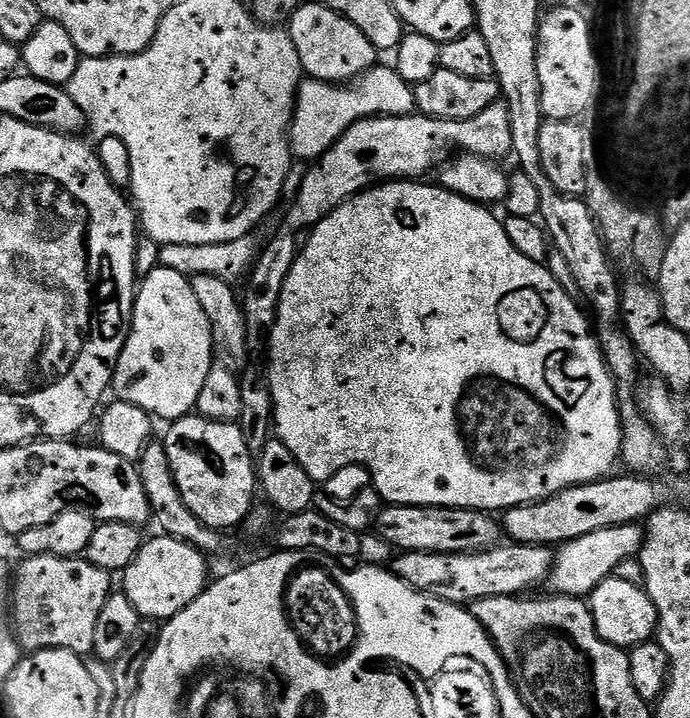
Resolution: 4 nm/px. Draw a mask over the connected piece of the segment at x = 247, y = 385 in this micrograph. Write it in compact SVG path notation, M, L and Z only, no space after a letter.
M503 99L495 100L490 106L486 106L486 110L482 110L482 114L477 114L475 118L469 120L439 120L433 116L421 116L419 114L413 114L410 116L371 116L365 120L359 120L354 122L354 126L350 126L350 130L346 130L346 134L342 134L342 138L338 138L338 142L334 142L334 146L330 146L330 150L326 150L326 154L320 157L319 160L315 161L311 165L309 173L306 174L306 178L302 181L302 186L298 189L294 195L292 205L288 208L288 213L284 216L284 221L281 222L277 228L276 233L272 236L272 241L268 245L259 249L258 255L255 259L255 263L250 269L250 275L247 277L246 283L248 282L248 289L242 292L242 303L244 306L244 317L246 318L246 330L248 331L248 350L246 353L247 363L243 365L242 371L239 373L240 385L242 386L242 414L238 421L240 429L244 432L248 438L248 449L254 454L259 454L262 449L267 446L270 433L274 428L274 421L272 418L272 387L268 381L268 365L270 363L270 333L274 330L274 326L278 320L278 306L280 305L280 299L282 298L282 286L286 286L286 278L290 274L290 270L294 266L296 261L296 255L299 254L302 247L301 237L305 235L309 230L316 227L318 222L322 222L322 218L326 218L331 214L332 211L340 204L345 204L348 199L352 196L356 196L359 192L364 191L365 188L369 187L373 182L391 182L397 178L424 178L427 172L435 173L437 169L448 163L449 160L453 159L457 154L467 154L469 156L481 156L484 160L494 160L497 162L503 161L503 156L506 158L512 156L512 139L510 138L510 110L508 105L504 103Z

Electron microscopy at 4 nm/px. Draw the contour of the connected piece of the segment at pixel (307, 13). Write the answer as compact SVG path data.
M310 2L299 8L288 21L286 31L294 42L294 50L298 50L305 77L324 80L327 84L348 84L377 67L378 53L370 38L366 38L366 34L362 34L362 30L358 30L350 18L319 2Z

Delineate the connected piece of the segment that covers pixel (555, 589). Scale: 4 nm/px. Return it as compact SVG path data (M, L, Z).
M639 523L635 524L623 524L622 526L614 526L613 528L607 528L606 530L594 530L594 534L586 534L582 538L577 540L571 540L568 544L559 545L558 551L555 553L554 561L552 564L552 573L549 574L546 581L547 587L552 587L551 591L558 596L575 596L577 598L588 598L591 597L591 594L595 588L602 583L602 581L608 579L609 576L613 575L616 571L616 567L619 566L622 562L631 560L633 558L639 557L640 547L644 545L644 528L641 527Z

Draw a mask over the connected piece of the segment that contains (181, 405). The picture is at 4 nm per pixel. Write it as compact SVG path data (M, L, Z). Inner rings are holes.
M161 266L155 268L138 284L136 305L132 311L132 329L122 354L116 359L116 373L112 376L115 399L125 400L146 410L157 421L180 420L195 409L198 393L202 390L202 382L206 382L206 374L210 374L213 359L212 327L206 318L206 310L202 310L194 295L191 279L177 270Z

